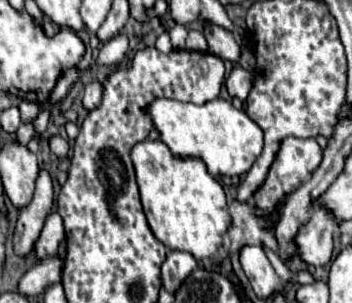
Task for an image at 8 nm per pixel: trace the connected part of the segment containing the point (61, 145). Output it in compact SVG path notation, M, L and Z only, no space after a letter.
M52 135L52 137L48 139L48 145L50 145L50 151L52 151L54 155L66 157L66 153L68 153L68 141L66 141L66 139L62 139L60 135Z

